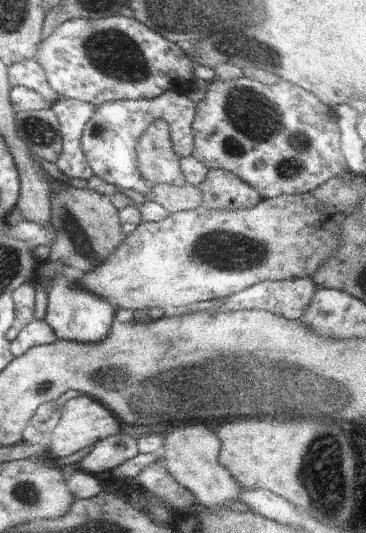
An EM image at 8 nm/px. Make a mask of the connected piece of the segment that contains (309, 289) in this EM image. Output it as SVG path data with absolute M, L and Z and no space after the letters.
M294 278L284 282L262 282L248 290L242 290L230 298L225 297L216 304L214 314L234 312L240 308L262 308L284 316L288 320L296 320L304 314L304 308L312 294L316 292L316 284L310 278Z

